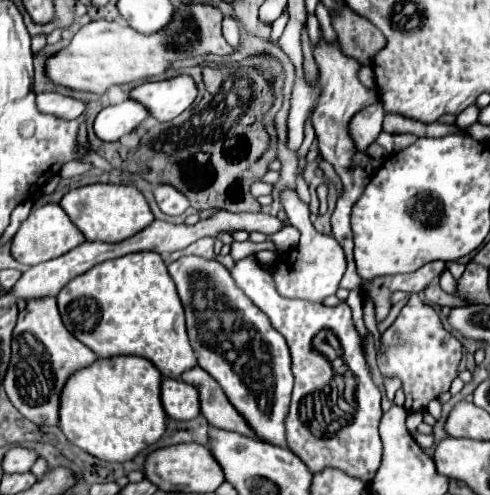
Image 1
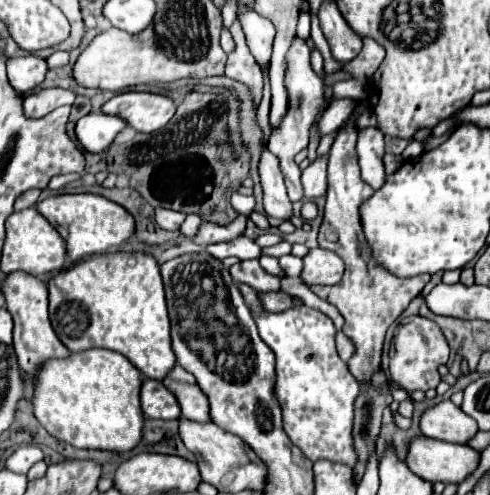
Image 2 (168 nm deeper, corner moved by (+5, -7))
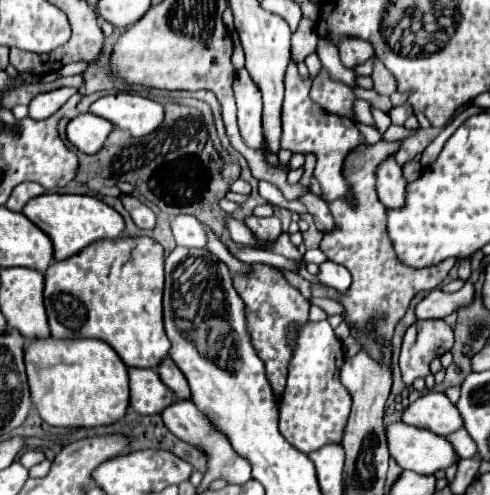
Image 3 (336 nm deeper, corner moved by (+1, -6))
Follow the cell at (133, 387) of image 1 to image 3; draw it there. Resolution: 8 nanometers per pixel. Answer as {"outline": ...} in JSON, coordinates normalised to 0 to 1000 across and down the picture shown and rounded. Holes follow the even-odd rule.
{"outline":[[[78,685],[49,701],[53,754],[82,842],[106,863],[192,867],[253,846],[265,814],[261,741],[237,709],[200,685]]]}

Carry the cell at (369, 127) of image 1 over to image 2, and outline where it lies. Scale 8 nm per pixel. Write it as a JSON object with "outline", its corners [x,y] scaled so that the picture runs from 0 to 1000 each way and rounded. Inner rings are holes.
{"outline":[[[747,259],[731,271],[731,319],[739,339],[739,364],[755,372],[763,384],[784,376],[788,343],[784,343],[784,271],[771,259]]]}

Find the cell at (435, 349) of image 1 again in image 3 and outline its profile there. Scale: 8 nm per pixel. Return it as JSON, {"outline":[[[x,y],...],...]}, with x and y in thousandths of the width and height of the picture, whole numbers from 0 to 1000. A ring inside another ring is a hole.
{"outline":[[[853,644],[849,665],[849,689],[841,697],[820,697],[816,709],[816,749],[829,782],[849,766],[869,766],[878,758],[878,733],[918,709],[927,693],[922,665],[906,644]]]}

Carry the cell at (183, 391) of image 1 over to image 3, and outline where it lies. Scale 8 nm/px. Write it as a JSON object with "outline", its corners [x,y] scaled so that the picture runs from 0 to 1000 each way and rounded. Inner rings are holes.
{"outline":[[[261,745],[265,822],[290,838],[322,838],[355,814],[355,794],[331,774],[314,745]]]}

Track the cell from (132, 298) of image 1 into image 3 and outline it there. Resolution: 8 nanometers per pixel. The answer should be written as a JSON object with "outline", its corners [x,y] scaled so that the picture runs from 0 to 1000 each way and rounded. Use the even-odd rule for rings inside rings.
{"outline":[[[306,479],[200,487],[159,515],[114,527],[90,556],[90,616],[102,673],[110,685],[204,685],[216,689],[261,741],[318,745],[347,713],[331,653],[331,584],[335,584],[335,503]]]}

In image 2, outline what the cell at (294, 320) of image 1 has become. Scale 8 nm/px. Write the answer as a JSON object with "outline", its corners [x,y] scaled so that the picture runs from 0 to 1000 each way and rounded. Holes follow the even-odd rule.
{"outline":[[[494,574],[490,590],[514,626],[514,638],[527,655],[531,683],[555,703],[563,715],[563,804],[576,824],[576,853],[580,853],[580,873],[604,897],[637,933],[645,929],[678,929],[678,933],[698,933],[710,937],[714,945],[727,937],[727,913],[718,897],[718,853],[722,853],[722,808],[731,800],[731,772],[727,764],[710,752],[706,731],[690,723],[686,711],[686,663],[669,638],[661,638],[649,626],[637,626],[629,618],[608,618],[571,634],[551,634],[527,614],[527,598],[518,582]]]}

